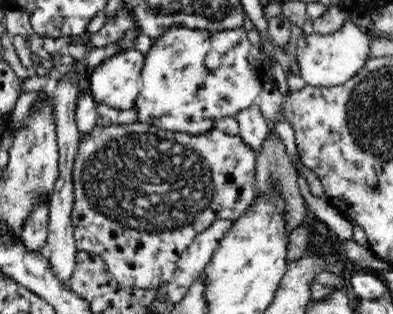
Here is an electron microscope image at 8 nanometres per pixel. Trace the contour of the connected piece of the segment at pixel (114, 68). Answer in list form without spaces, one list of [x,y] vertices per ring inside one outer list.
[[[136,49],[122,50],[103,60],[89,74],[93,99],[115,109],[133,108],[141,89],[142,66],[144,54]]]

